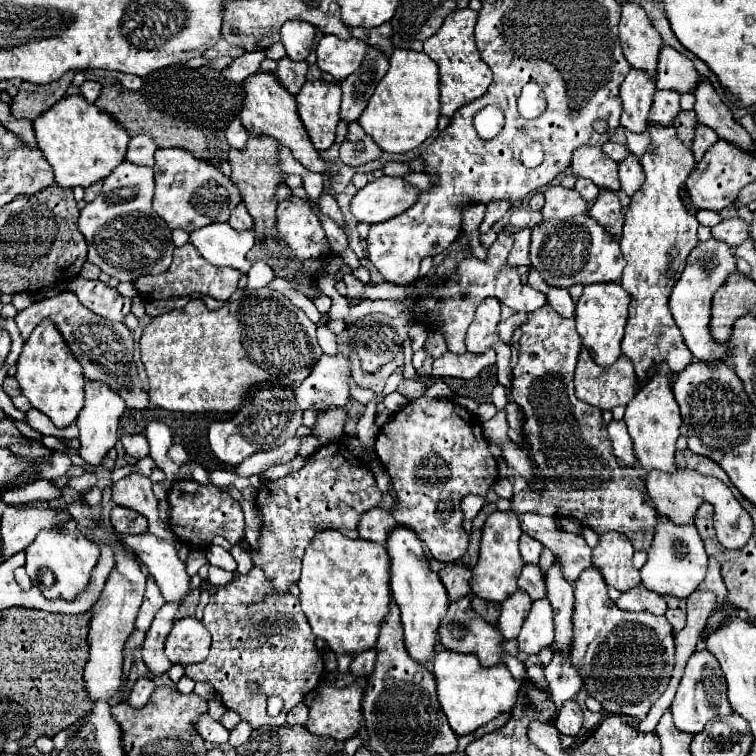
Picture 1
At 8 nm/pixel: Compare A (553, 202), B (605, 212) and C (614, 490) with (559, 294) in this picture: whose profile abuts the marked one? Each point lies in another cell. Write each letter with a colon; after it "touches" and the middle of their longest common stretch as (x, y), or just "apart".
A: apart
B: apart
C: touches (558, 312)

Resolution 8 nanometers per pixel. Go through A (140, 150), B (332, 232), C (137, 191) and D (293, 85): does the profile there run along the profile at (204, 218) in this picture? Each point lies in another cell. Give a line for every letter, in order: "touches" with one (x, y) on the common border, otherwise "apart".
A: touches (153, 157)
B: apart
C: touches (152, 204)
D: apart

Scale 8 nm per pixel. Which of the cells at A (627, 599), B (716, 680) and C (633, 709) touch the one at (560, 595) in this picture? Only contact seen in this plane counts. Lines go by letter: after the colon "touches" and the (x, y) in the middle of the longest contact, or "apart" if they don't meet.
A: apart
B: apart
C: touches (572, 615)

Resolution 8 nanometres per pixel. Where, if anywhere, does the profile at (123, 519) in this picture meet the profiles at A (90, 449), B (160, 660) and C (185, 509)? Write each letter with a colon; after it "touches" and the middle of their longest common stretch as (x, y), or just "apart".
A: apart
B: apart
C: apart

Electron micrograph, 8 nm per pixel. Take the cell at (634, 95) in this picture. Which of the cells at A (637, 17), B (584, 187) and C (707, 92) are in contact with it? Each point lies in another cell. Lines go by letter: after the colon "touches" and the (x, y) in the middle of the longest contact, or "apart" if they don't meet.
A: touches (643, 69)
B: apart
C: apart

